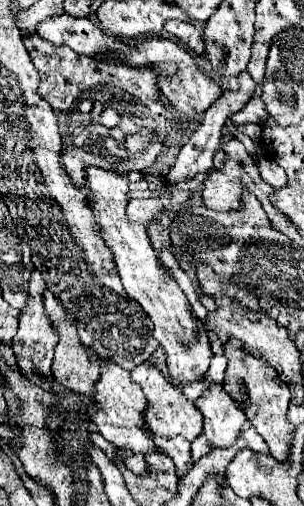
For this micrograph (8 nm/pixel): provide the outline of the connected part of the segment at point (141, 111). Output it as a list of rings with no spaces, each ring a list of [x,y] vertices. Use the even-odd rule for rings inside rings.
[[[29,35],[23,39],[25,49],[31,55],[35,69],[39,71],[39,87],[37,93],[51,105],[57,115],[59,135],[63,141],[61,161],[77,187],[85,187],[85,165],[99,165],[105,169],[147,169],[157,161],[157,155],[165,147],[167,123],[165,123],[165,107],[159,93],[149,93],[149,85],[157,85],[155,77],[135,77],[143,73],[153,73],[151,69],[131,69],[127,65],[103,65],[103,61],[95,61],[87,55],[73,53],[71,49],[57,49],[55,45],[43,41],[39,35]],[[83,103],[89,103],[91,109],[85,111]],[[89,151],[117,151],[117,155],[109,153],[109,161],[101,159],[101,155],[93,155]]]

